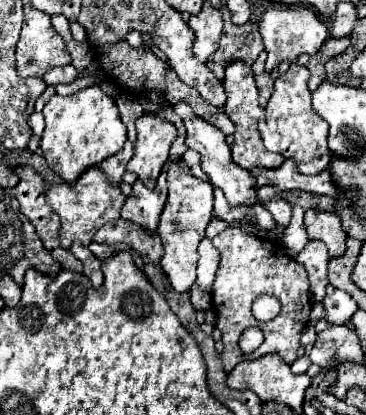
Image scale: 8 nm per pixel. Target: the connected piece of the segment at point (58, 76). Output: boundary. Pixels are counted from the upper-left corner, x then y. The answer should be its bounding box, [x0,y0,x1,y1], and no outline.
[44,64,76,84]

